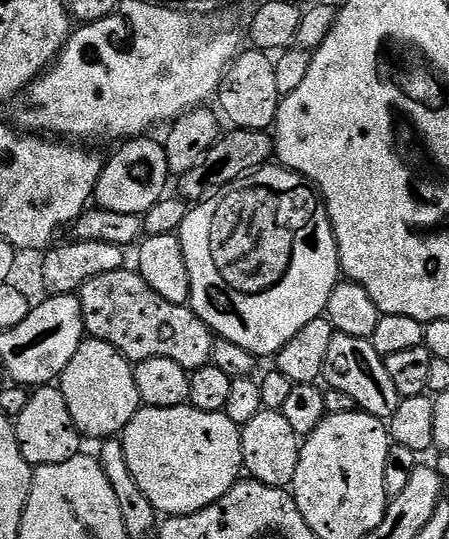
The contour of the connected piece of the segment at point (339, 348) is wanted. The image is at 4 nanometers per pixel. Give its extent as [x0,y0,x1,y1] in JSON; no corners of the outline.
[321,333,400,419]

